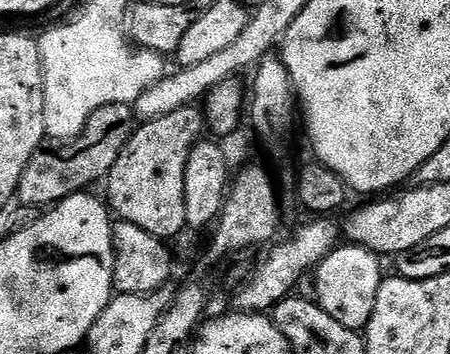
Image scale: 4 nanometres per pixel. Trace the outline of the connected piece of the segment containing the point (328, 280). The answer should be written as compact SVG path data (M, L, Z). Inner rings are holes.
M342 243L335 247L313 270L314 293L318 305L336 319L336 323L349 329L365 330L376 303L376 291L384 279L379 254L363 245Z

